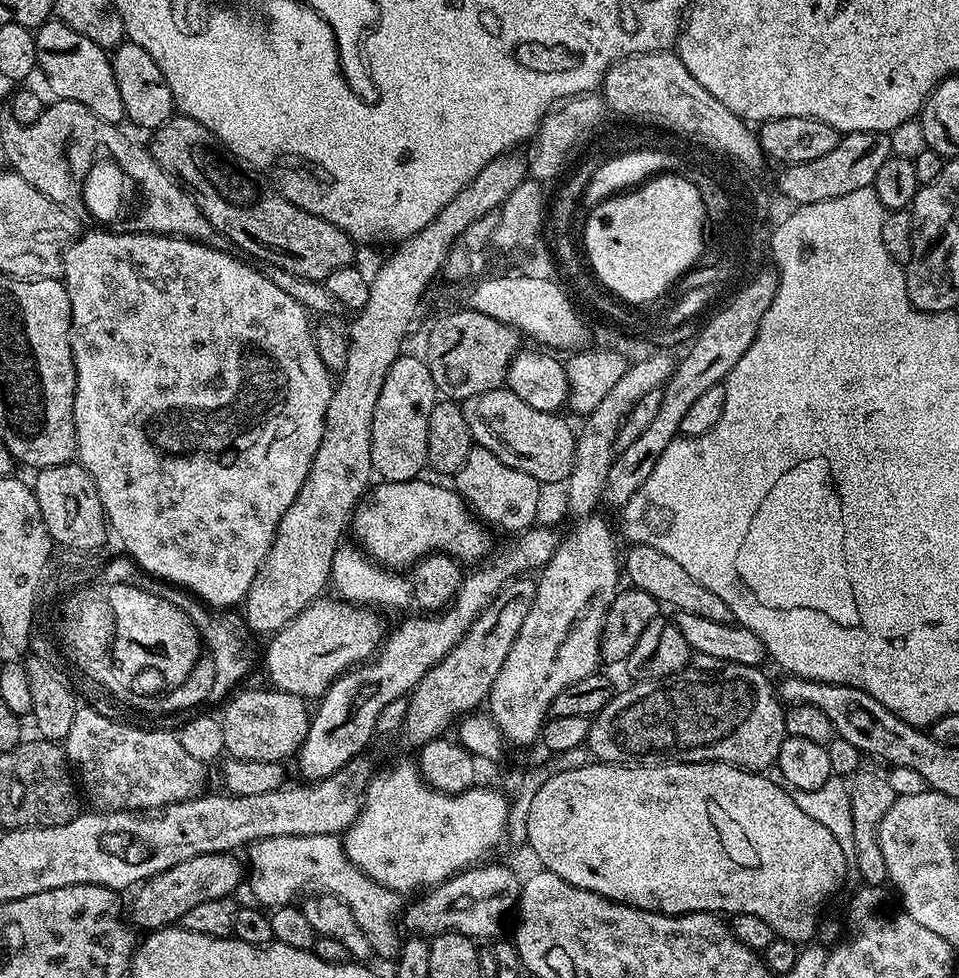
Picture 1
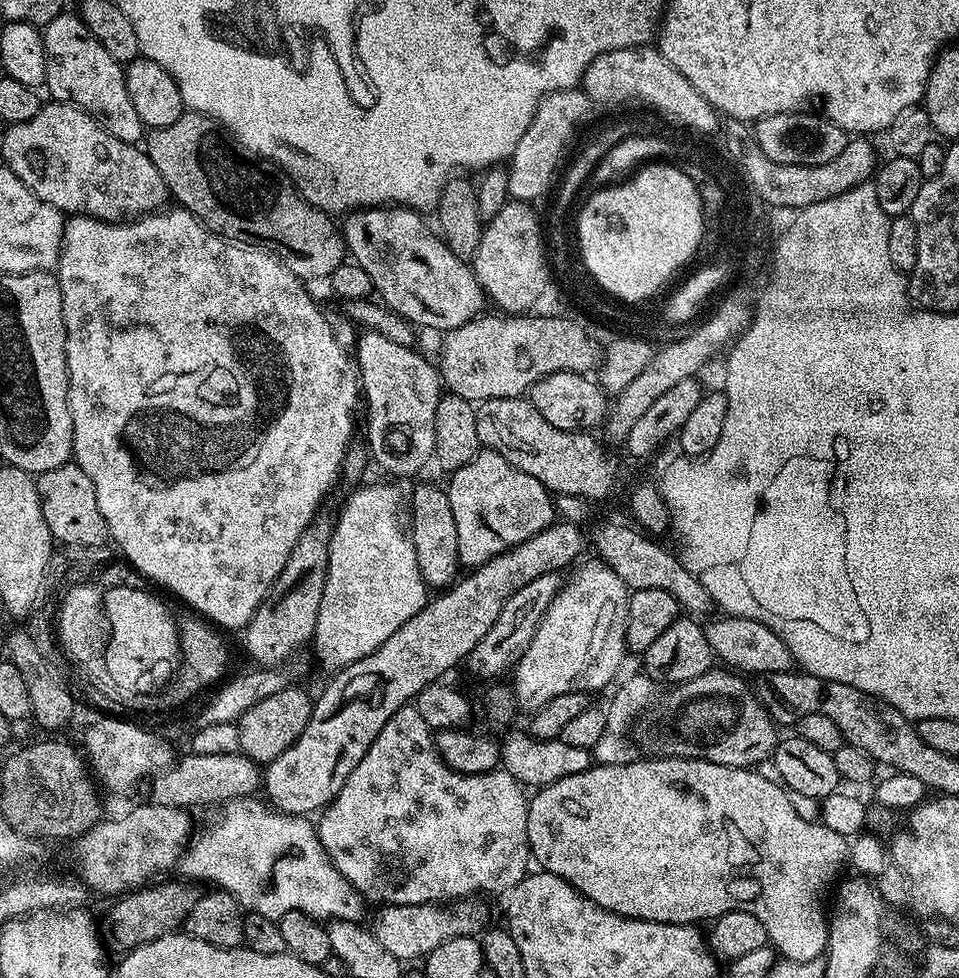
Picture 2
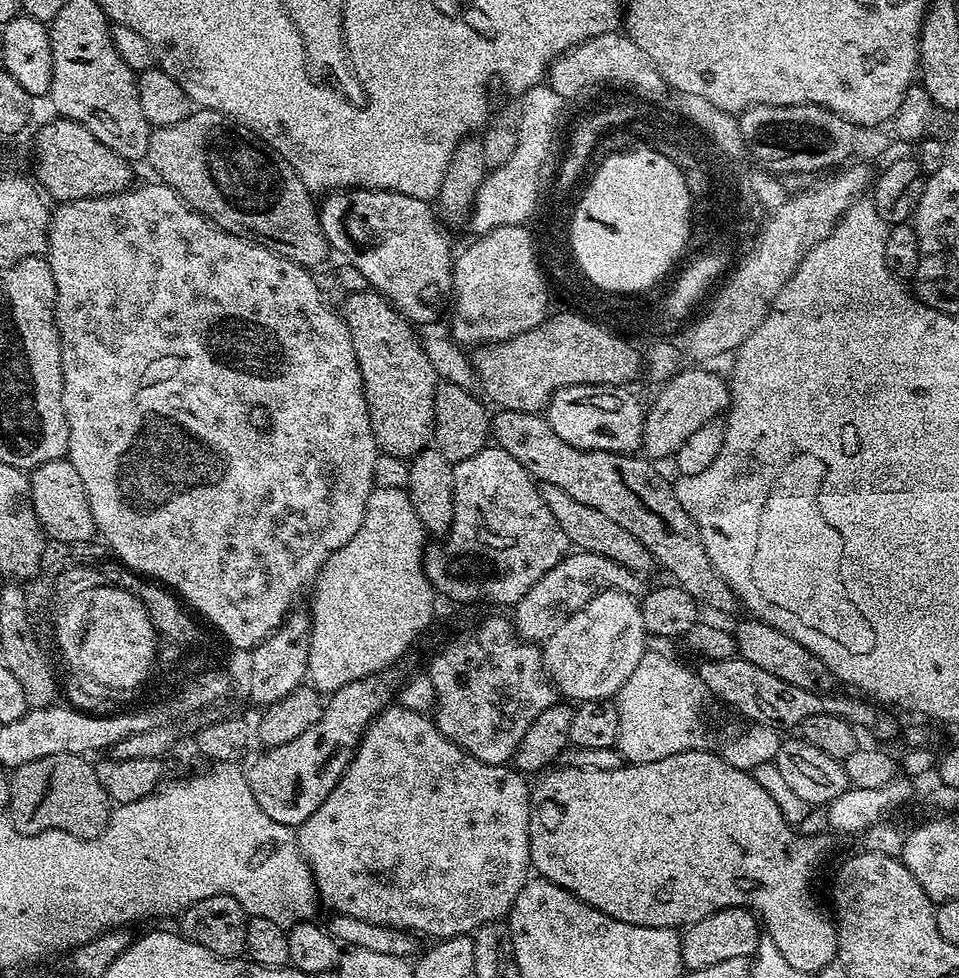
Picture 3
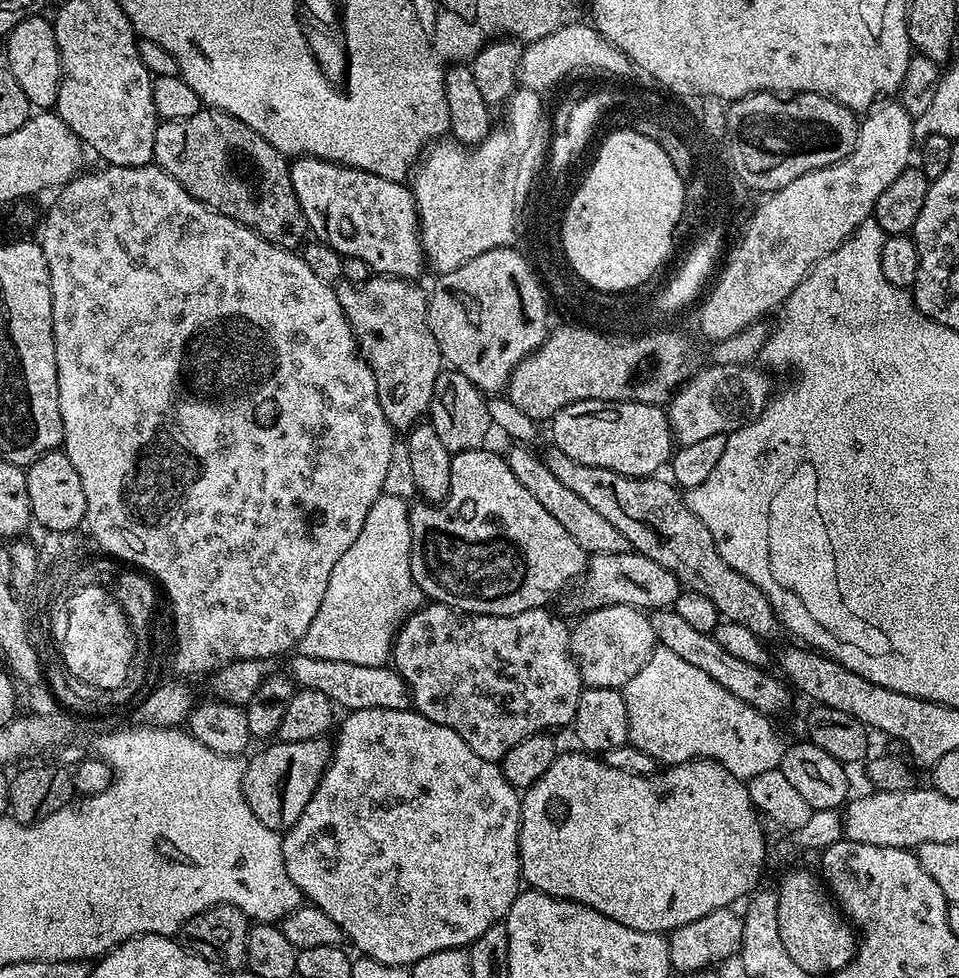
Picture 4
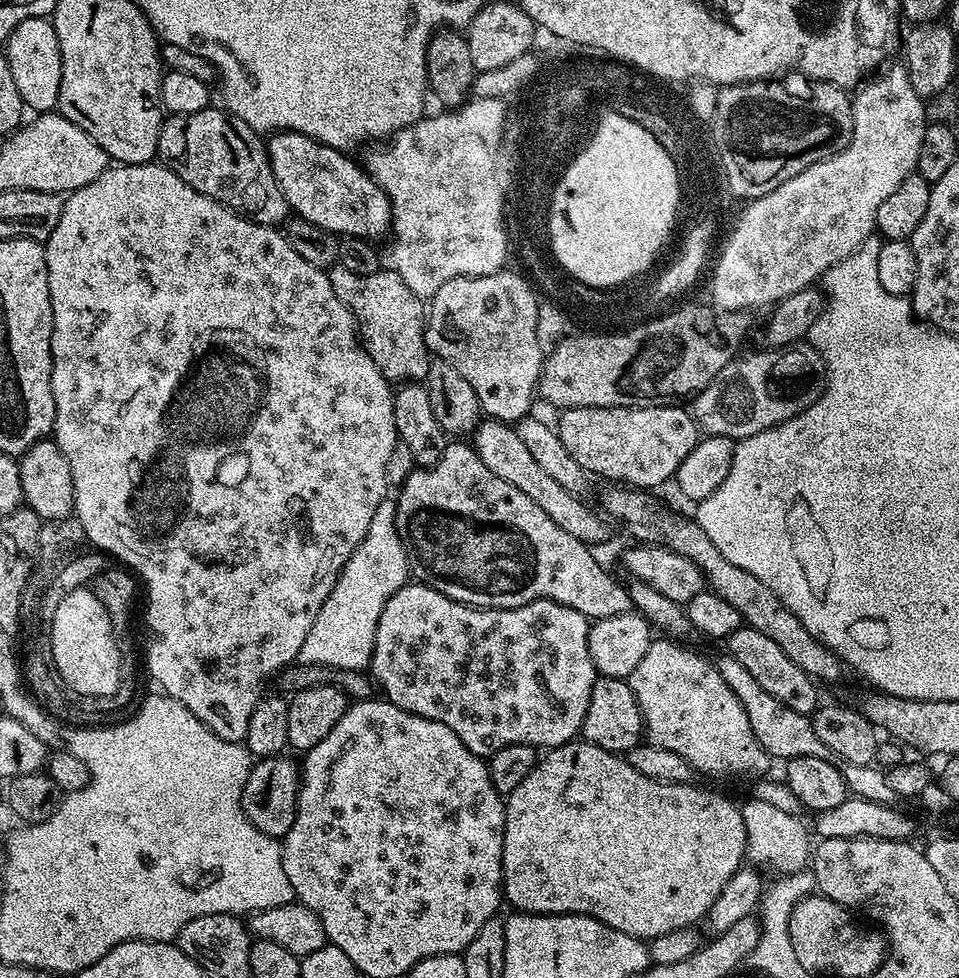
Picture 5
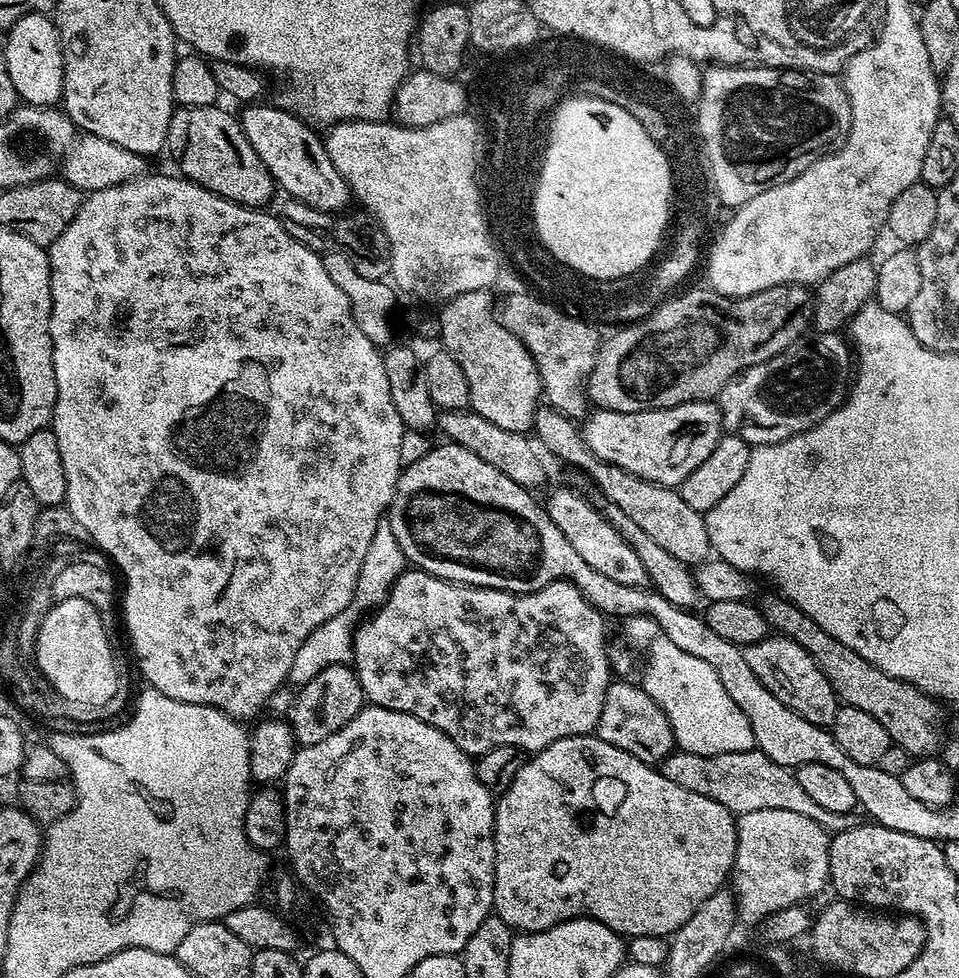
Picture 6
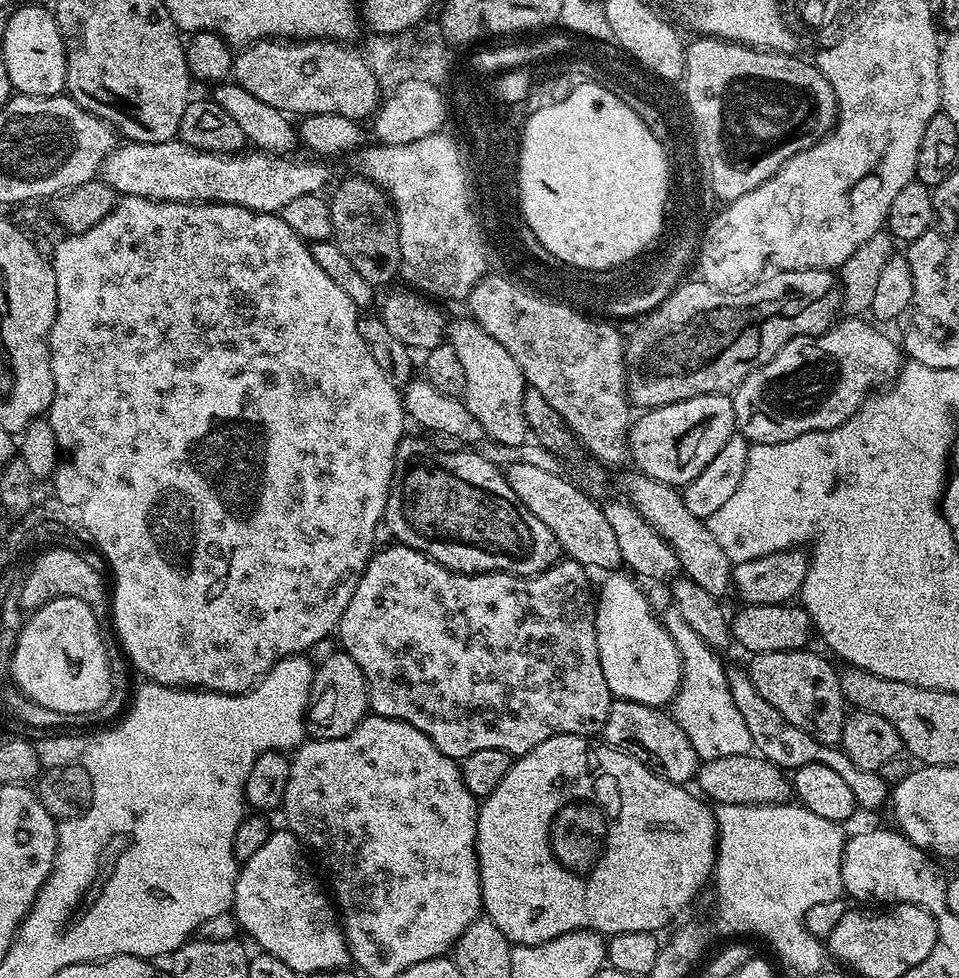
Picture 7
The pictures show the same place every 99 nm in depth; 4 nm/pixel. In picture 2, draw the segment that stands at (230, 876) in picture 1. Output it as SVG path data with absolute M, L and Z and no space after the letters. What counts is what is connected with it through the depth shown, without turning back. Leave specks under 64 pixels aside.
M183 878L168 880L165 884L149 883L135 890L129 890L111 901L112 909L102 916L102 939L109 953L127 954L138 944L149 944L165 932L175 932L183 925L186 914L194 910L194 902L202 895L195 883Z

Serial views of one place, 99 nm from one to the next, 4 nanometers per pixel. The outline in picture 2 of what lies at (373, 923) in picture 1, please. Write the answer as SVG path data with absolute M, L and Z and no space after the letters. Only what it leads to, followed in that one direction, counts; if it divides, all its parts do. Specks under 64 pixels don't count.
M260 798L230 800L217 812L220 813L213 818L212 825L201 832L199 829L180 857L178 871L180 870L179 875L183 879L189 882L209 880L212 883L209 885L215 886L221 892L230 893L240 903L244 912L266 914L266 918L277 922L282 918L282 914L290 914L290 910L302 910L321 922L332 919L360 922L365 919L364 897L358 890L354 890L352 884L346 882L346 878L342 878L340 871L332 865L322 846L320 835L308 816L290 816L270 810L269 805Z

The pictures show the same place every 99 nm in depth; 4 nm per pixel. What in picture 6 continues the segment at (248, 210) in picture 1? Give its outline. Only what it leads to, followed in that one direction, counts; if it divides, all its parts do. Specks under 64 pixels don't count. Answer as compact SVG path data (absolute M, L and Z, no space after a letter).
M220 106L210 108L182 108L177 107L170 118L168 127L168 143L166 152L180 159L179 175L186 180L192 180L195 184L201 184L206 190L218 194L222 198L232 200L236 204L241 204L247 208L263 209L264 204L274 192L274 181L266 170L262 158L250 146L246 134L242 130L239 119L228 112L223 112Z

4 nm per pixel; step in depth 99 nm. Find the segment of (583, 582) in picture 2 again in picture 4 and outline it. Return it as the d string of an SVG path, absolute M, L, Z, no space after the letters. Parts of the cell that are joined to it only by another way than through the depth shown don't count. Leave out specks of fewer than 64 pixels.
M607 604L604 608L596 608L592 612L585 612L579 617L580 620L570 632L570 651L572 659L575 660L576 665L580 668L580 679L587 687L590 688L619 688L623 689L626 682L630 682L630 678L634 678L634 674L638 674L638 670L642 670L642 666L646 666L646 662L650 658L653 648L657 647L656 639L654 638L654 630L652 629L651 619L641 609L631 608L625 604Z

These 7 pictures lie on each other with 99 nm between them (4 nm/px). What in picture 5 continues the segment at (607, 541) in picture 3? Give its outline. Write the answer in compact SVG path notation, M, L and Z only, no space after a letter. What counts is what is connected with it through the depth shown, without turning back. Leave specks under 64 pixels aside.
M491 418L481 419L475 432L471 433L470 443L478 458L482 458L482 462L492 473L498 474L502 482L518 486L518 490L522 490L526 498L533 500L553 522L558 522L558 526L562 526L566 534L574 534L574 538L589 546L597 546L596 544L607 538L609 521L599 511L596 513L594 509L587 508L579 495L568 492L548 471L542 470L541 464L529 453L528 447L519 438L511 423Z

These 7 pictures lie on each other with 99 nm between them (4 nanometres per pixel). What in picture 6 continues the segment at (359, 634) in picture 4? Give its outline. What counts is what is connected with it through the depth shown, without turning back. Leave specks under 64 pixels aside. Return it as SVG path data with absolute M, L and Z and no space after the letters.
M382 518L375 528L370 547L366 550L352 603L346 610L328 619L322 626L318 626L317 630L312 631L310 637L299 646L287 679L290 684L293 683L293 687L299 688L310 682L311 678L320 674L327 666L348 664L351 661L353 634L360 620L359 614L369 613L384 603L393 582L400 576L405 566L406 561L397 539L394 538L392 527L386 518Z

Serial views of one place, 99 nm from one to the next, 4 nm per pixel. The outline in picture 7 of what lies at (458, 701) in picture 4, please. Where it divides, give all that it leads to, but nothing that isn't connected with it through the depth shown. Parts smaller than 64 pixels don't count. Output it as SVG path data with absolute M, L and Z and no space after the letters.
M392 542L389 548L375 553L360 575L354 598L346 606L340 619L339 647L358 662L358 670L366 678L368 687L368 707L377 716L395 718L422 730L442 754L457 762L465 760L474 750L506 750L513 757L525 756L534 746L546 742L551 736L570 734L591 737L603 733L606 714L610 714L613 702L611 690L606 686L602 674L602 662L598 658L598 638L596 637L596 613L594 611L594 588L588 585L589 573L585 565L567 558L557 559L536 576L515 576L505 572L452 572L446 566L434 562L426 554L399 542Z

